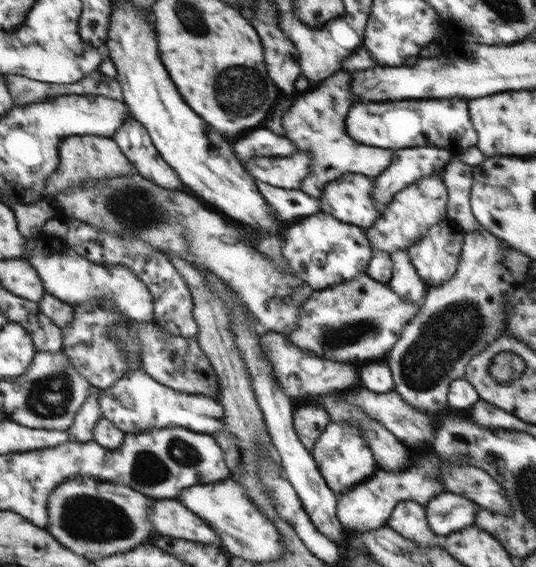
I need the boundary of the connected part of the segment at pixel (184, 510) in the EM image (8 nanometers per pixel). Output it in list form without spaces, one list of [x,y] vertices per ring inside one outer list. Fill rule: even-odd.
[[[178,498],[158,499],[152,508],[150,520],[156,526],[157,534],[223,547],[219,533]]]

